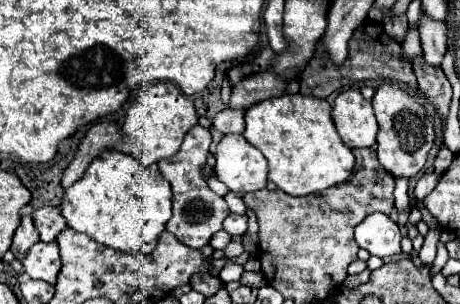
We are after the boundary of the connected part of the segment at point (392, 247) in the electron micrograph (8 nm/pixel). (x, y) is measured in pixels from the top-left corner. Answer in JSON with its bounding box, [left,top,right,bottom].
[355,213,401,257]

